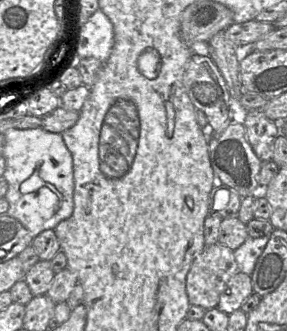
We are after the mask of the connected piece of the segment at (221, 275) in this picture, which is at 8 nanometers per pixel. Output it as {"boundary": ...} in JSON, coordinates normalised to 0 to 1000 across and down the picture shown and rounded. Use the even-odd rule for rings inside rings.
{"boundary":[[[767,734],[714,743],[672,785],[652,828],[659,915],[714,937],[756,927],[767,888],[826,822],[812,755]]]}

